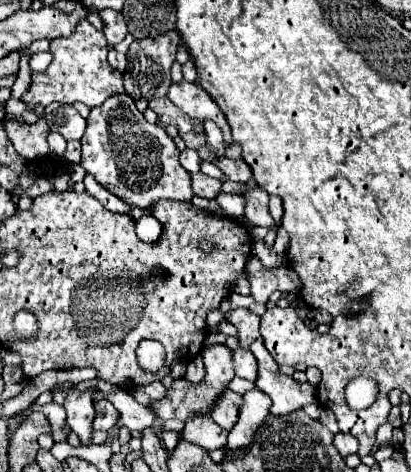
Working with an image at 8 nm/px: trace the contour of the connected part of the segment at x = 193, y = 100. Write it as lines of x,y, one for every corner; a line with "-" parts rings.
189,81
173,83
169,87
167,97
189,117
195,117
195,119
201,119
201,121
211,119
221,127
223,135
231,135
231,129
227,125
223,111
197,83
189,83

